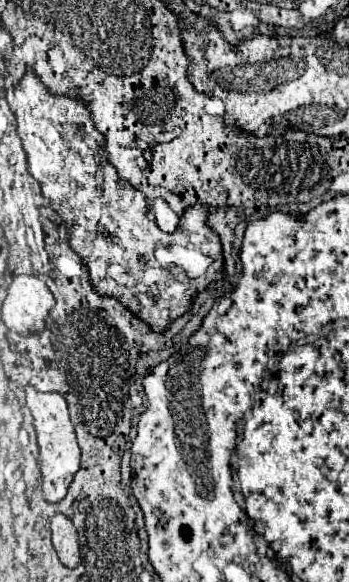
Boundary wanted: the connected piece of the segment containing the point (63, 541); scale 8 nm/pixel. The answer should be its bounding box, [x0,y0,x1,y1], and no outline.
[52,516,80,566]

